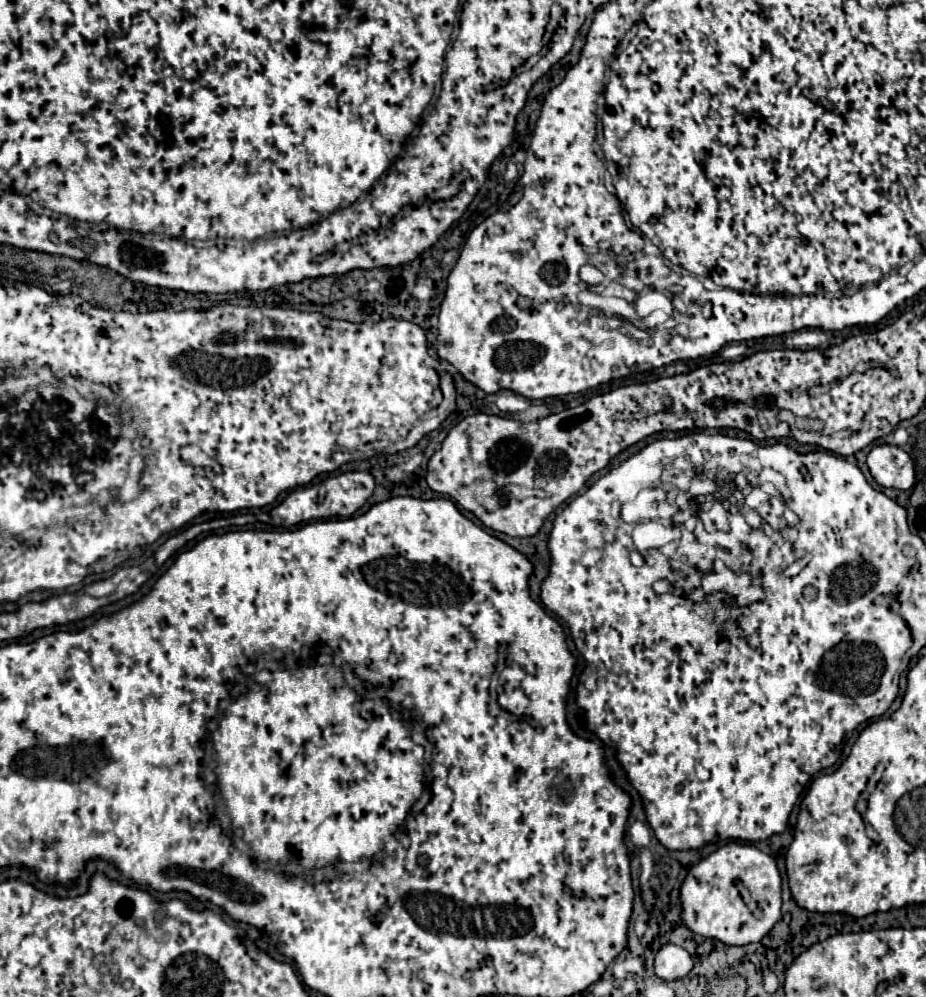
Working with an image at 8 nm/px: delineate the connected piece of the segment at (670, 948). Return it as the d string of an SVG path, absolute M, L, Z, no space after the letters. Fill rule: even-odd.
M673 943L663 945L655 957L655 973L665 981L685 977L693 969L693 965L693 957L683 947Z

